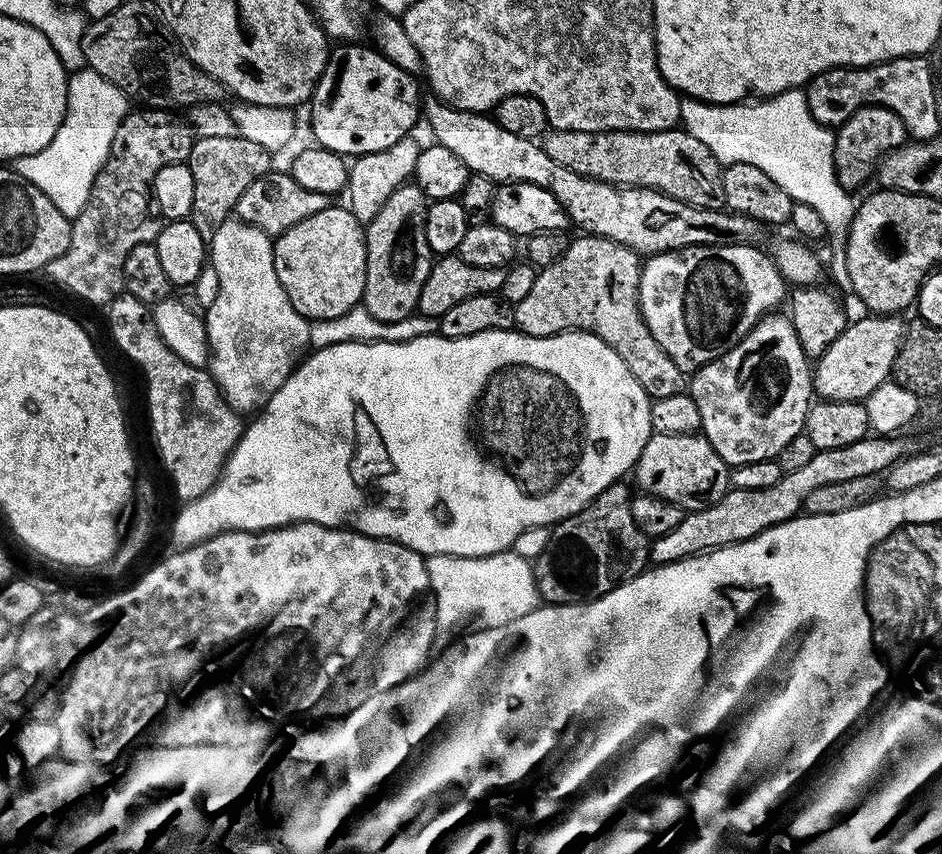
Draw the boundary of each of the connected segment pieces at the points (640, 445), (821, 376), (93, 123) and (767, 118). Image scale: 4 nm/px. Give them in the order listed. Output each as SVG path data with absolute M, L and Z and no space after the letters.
M494 330L457 340L439 334L413 335L406 342L346 342L315 349L296 365L290 378L286 378L268 403L259 409L256 418L240 435L236 449L229 454L215 486L191 503L182 522L183 535L207 538L217 536L221 524L262 526L280 524L280 519L285 518L290 524L321 524L346 528L364 536L377 536L380 540L393 540L425 558L434 554L489 556L509 551L514 538L518 538L524 528L546 528L578 515L598 494L624 478L627 472L629 475L648 441L630 428L630 418L652 418L652 400L646 390L638 386L638 378L626 370L626 362L622 362L614 349L594 334L559 332L557 336L534 338L515 330Z
M864 314L861 320L853 319L848 327L830 342L830 346L822 354L813 367L812 386L813 393L821 400L833 400L834 402L854 402L855 400L864 402L868 395L878 389L882 383L890 380L892 367L896 361L894 351L894 340L892 344L892 316L882 316L879 314Z
M91 70L73 71L68 77L68 105L58 134L50 138L50 146L11 161L10 167L26 182L34 182L64 216L75 218L82 214L82 206L90 198L90 186L94 186L100 165L110 154L114 134L118 134L118 126L129 110L129 97L118 86Z
M788 89L776 96L738 104L708 104L705 100L684 98L680 124L683 131L694 134L698 142L706 145L721 165L746 162L758 166L758 170L774 178L790 194L793 202L818 210L828 230L843 233L856 215L857 201L852 200L853 193L843 188L836 177L833 129L819 124L814 114L810 114L803 89Z

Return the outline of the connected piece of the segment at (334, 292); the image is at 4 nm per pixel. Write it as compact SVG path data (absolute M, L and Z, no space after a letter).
M329 206L310 218L302 218L298 226L290 226L272 245L274 270L278 270L278 282L290 298L290 306L311 322L338 318L346 310L357 307L363 301L366 286L365 225L354 218L347 206Z

